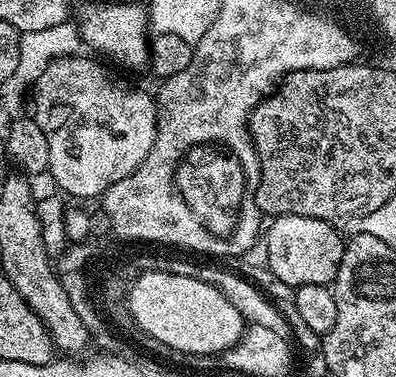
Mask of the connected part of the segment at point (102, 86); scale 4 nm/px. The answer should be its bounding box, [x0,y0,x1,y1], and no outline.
[31,55,157,198]

